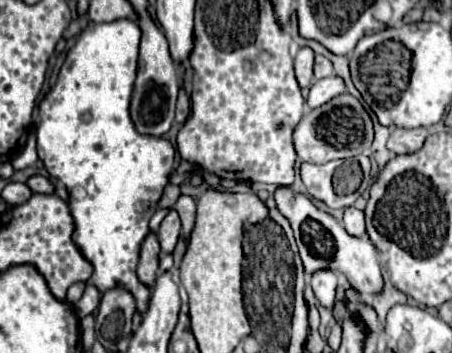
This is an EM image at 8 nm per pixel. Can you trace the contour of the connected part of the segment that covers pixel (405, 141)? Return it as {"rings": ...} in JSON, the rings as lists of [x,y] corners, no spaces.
{"rings":[[[394,128],[388,140],[388,150],[394,154],[412,154],[418,152],[426,140],[428,132],[426,128],[414,128],[414,130],[404,130],[404,128]]]}

